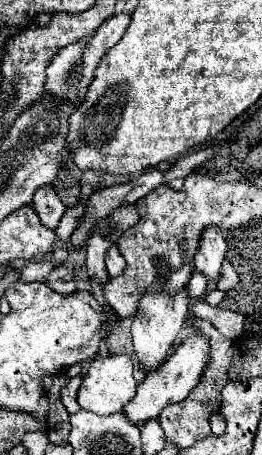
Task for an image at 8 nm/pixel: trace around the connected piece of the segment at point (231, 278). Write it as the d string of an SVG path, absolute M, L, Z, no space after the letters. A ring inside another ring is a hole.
M224 260L224 278L220 278L220 282L216 284L216 288L220 288L220 290L230 290L230 288L234 288L238 282L240 282L238 272L234 270L234 266L232 266L228 260Z

